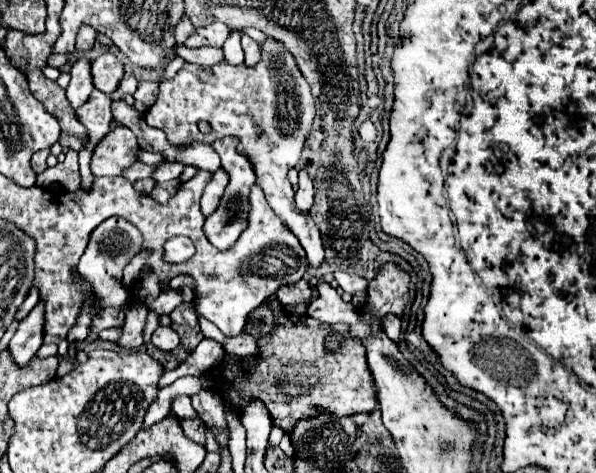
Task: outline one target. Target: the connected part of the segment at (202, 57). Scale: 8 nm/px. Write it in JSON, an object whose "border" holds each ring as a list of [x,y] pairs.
{"border":[[[176,44],[174,54],[186,62],[196,62],[200,66],[212,66],[212,64],[224,60],[222,48],[216,48],[216,46],[202,46],[202,48],[192,50],[192,48],[186,48],[184,44]]]}

